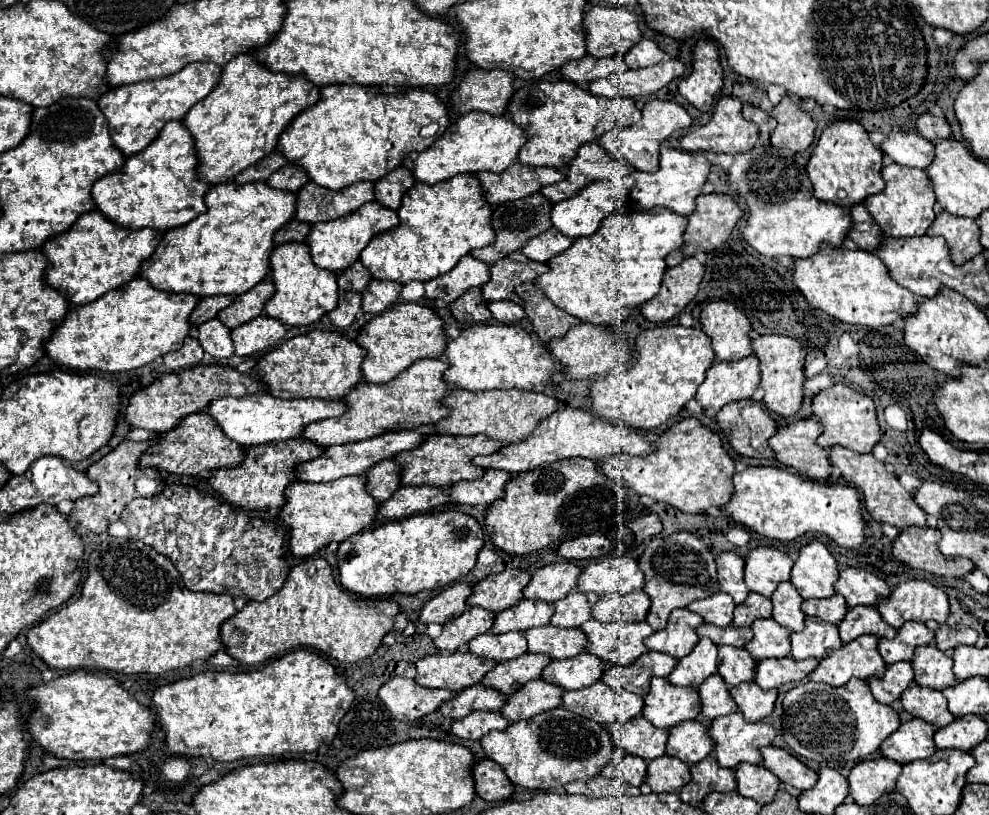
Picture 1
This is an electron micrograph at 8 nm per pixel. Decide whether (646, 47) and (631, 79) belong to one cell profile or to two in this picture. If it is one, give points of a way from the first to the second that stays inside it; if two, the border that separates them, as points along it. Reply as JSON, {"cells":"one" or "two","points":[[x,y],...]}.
{"cells":"two","points":[[629,69],[652,67],[656,64],[659,64],[660,62],[663,62],[665,59],[668,58]]}

